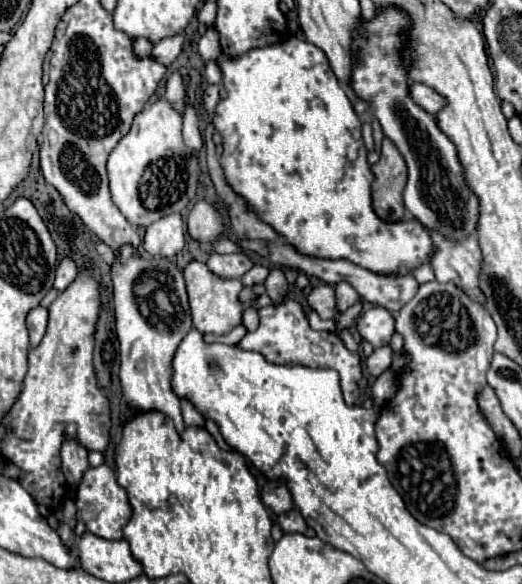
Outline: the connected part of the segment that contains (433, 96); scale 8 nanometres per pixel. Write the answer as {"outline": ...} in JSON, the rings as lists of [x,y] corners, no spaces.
{"outline":[[[411,84],[409,94],[411,94],[413,102],[417,106],[421,106],[428,114],[437,114],[445,104],[445,100],[433,88],[429,88],[425,84]]]}

